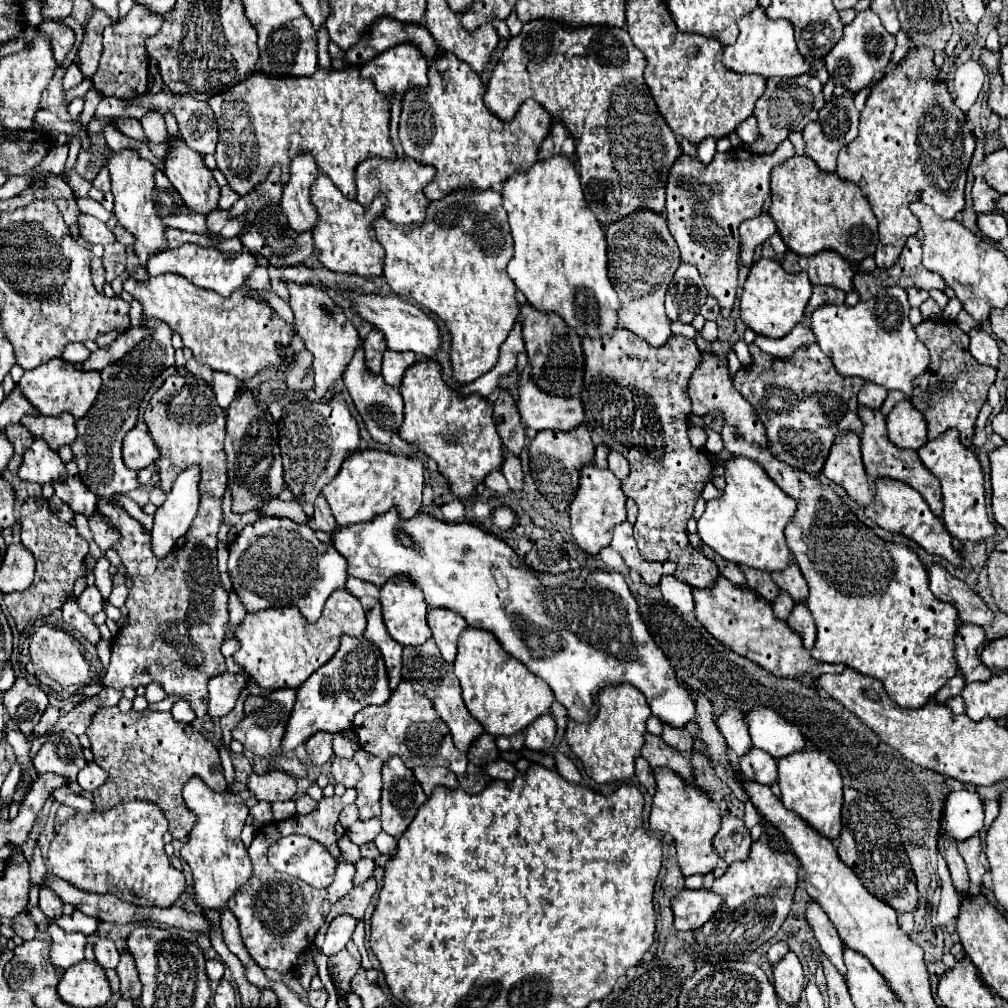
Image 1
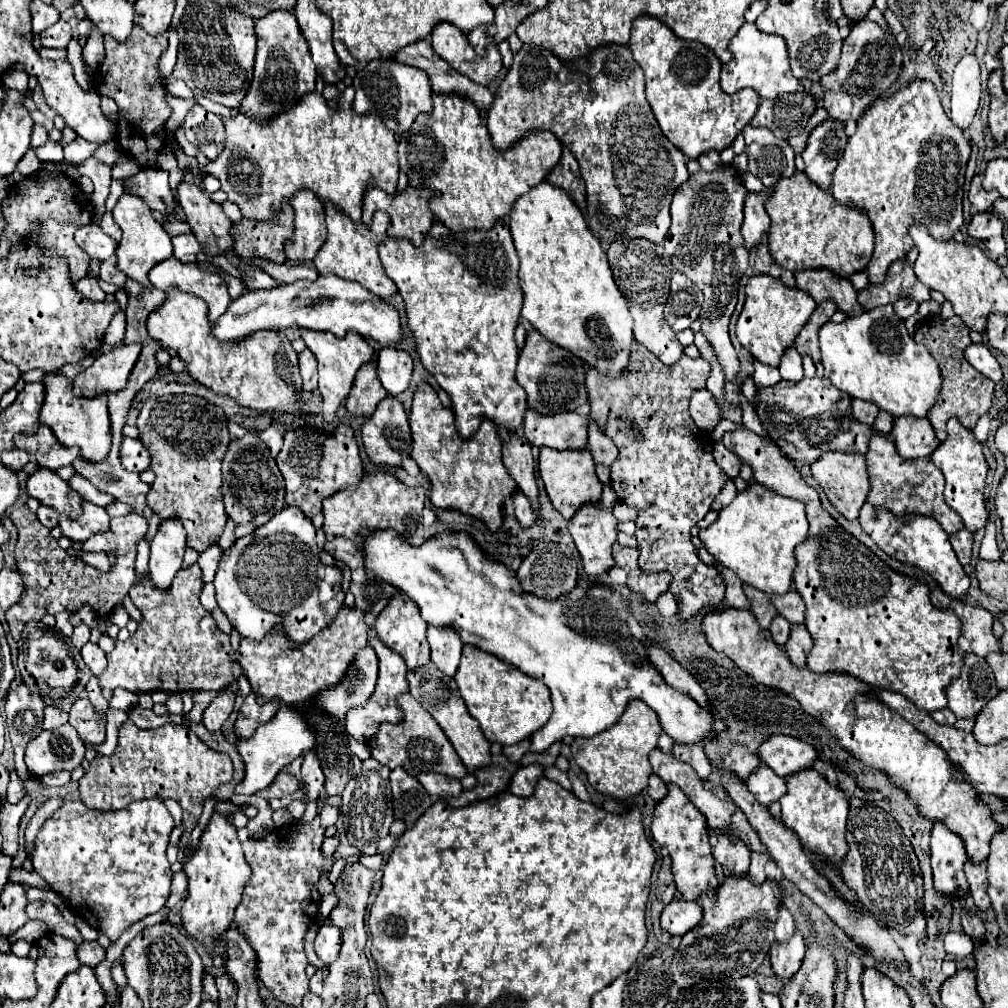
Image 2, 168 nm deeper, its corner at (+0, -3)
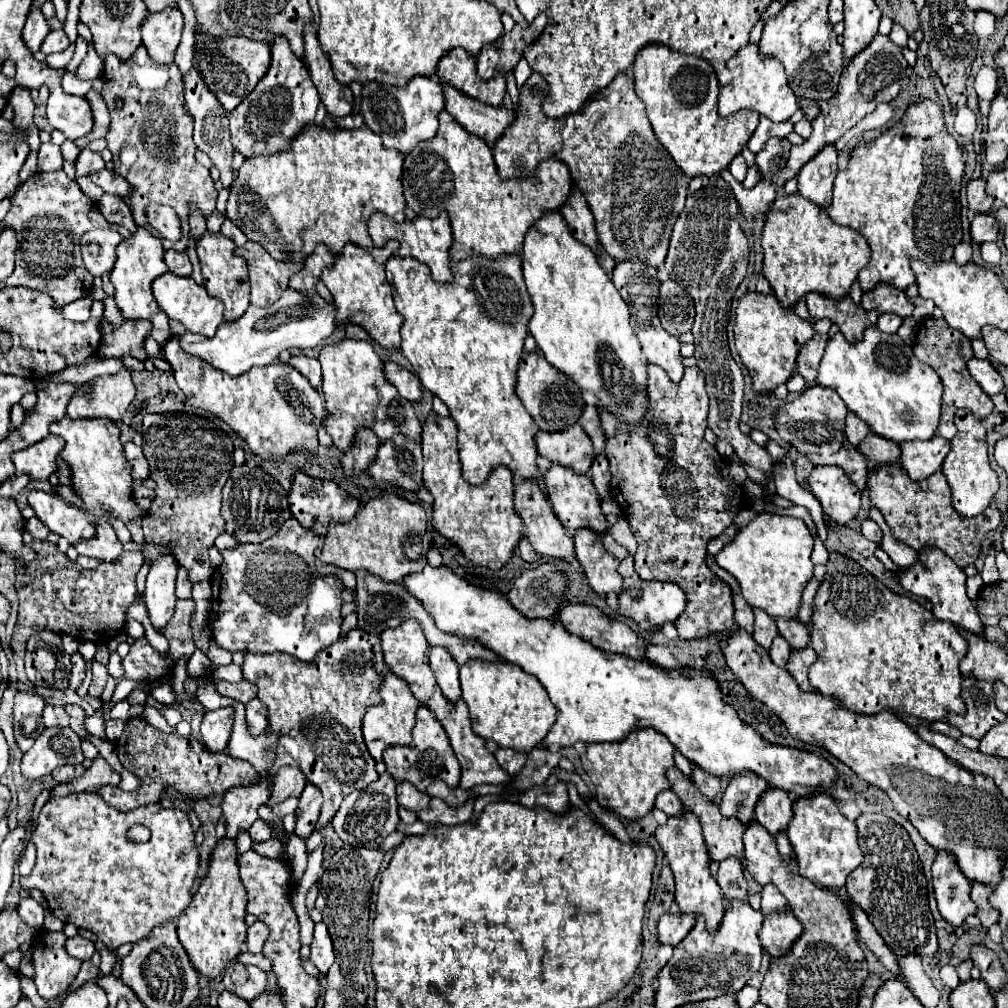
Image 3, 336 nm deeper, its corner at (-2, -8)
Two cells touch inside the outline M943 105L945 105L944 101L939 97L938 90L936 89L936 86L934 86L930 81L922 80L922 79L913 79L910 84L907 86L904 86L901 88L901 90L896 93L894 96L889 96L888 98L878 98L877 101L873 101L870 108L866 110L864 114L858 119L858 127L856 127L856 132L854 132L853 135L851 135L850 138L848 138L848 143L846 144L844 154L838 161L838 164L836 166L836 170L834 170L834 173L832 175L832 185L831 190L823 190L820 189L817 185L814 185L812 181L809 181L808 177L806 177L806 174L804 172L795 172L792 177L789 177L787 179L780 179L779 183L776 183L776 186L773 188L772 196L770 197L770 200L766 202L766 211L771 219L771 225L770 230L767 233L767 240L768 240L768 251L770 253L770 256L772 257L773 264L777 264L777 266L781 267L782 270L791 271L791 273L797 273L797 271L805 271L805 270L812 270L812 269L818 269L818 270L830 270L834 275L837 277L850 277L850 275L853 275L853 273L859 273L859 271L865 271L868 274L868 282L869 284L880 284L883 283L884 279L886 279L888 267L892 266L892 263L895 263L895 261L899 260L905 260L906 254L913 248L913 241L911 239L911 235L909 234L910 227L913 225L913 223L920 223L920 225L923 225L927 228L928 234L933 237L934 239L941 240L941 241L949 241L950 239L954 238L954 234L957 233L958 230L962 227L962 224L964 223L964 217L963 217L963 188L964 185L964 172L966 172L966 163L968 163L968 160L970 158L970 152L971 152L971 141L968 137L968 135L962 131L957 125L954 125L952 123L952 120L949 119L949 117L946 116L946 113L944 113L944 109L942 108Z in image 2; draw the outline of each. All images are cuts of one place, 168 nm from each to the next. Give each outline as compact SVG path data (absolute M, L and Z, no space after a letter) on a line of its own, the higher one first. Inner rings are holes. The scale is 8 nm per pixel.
M913 79L910 84L901 88L901 90L894 96L888 98L878 98L877 101L873 101L870 108L866 110L864 114L858 119L858 127L856 132L848 138L844 154L838 161L836 170L832 175L831 195L834 197L837 203L841 205L847 205L848 207L858 209L861 213L870 219L874 236L875 246L868 266L866 266L865 272L868 274L869 284L880 284L886 279L888 267L892 266L892 263L899 260L905 260L906 254L913 248L913 241L909 234L910 227L913 223L920 223L927 228L928 234L934 239L941 241L949 241L954 238L954 234L962 227L964 223L963 217L963 188L964 185L964 172L966 172L966 163L970 158L971 141L968 135L962 131L957 125L952 123L952 120L946 116L944 109L944 101L939 97L938 90L930 81L922 79Z
M804 172L780 179L773 188L766 211L771 219L767 233L768 251L773 264L782 270L797 273L805 270L830 270L837 277L850 277L865 271L875 246L870 219L865 214L841 205L834 200L831 190L820 189L809 181Z

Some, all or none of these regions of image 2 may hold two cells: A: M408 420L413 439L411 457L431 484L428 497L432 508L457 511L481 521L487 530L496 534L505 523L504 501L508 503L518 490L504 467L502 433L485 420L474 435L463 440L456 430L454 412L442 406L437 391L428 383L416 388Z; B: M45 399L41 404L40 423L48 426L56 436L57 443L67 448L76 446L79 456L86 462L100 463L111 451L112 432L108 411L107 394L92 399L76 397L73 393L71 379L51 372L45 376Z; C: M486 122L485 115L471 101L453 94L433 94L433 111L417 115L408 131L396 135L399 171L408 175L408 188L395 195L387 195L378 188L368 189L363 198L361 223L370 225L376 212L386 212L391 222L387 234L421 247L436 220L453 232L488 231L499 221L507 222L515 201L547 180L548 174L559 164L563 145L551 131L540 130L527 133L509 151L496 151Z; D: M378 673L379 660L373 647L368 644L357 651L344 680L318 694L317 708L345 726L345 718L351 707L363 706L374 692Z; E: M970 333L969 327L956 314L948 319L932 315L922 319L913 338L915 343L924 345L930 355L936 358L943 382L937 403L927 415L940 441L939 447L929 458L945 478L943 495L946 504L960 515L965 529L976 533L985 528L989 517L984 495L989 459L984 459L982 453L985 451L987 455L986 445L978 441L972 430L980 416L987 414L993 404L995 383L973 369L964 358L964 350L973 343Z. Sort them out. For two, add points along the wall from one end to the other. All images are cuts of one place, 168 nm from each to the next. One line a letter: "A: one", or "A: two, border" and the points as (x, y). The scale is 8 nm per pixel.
A: one
B: one
C: two, border (409, 186), (427, 188), (432, 193), (428, 197), (428, 205), (431, 213), (437, 219)
D: one
E: two, border (972, 429), (965, 426), (956, 417), (952, 417), (946, 423), (946, 437), (940, 442)

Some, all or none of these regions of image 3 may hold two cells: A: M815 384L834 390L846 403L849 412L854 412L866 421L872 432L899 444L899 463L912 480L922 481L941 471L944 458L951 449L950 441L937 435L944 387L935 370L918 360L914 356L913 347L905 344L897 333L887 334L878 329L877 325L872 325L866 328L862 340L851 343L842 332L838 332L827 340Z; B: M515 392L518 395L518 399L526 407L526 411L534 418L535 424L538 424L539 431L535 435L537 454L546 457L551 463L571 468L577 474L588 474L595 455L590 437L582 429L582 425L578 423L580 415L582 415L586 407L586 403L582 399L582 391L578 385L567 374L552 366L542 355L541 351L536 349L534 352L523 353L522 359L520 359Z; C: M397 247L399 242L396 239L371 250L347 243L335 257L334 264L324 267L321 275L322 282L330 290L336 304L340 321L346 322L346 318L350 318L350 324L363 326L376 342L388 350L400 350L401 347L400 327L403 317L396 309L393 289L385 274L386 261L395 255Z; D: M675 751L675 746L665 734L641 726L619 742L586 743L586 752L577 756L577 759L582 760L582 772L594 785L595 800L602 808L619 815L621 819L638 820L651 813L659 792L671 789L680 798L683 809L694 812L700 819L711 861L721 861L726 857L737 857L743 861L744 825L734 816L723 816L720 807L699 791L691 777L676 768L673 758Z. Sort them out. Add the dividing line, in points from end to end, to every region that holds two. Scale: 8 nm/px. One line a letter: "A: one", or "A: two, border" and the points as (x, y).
A: two, border (936, 435), (934, 434), (928, 439), (904, 440), (899, 444)
B: two, border (577, 423), (555, 431), (539, 430)
C: one
D: two, border (675, 765), (672, 765), (665, 771), (665, 778), (671, 788)

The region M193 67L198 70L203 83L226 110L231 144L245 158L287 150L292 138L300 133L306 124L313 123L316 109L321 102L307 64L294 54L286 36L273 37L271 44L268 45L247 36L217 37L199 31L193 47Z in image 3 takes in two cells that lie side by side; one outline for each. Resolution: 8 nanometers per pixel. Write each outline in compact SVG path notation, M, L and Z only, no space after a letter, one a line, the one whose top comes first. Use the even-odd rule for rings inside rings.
M199 31L193 47L193 67L198 70L203 83L216 96L227 114L254 91L256 84L266 75L270 61L270 46L247 36L217 37Z
M286 36L273 37L269 46L271 61L266 75L259 80L254 91L227 115L231 144L245 158L287 150L292 138L306 124L313 123L316 109L321 102L307 64L294 54Z

